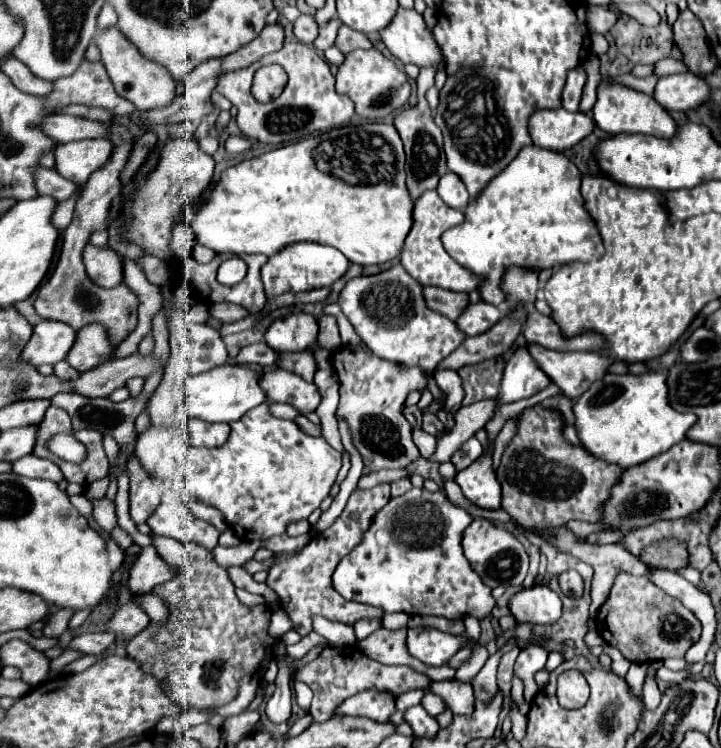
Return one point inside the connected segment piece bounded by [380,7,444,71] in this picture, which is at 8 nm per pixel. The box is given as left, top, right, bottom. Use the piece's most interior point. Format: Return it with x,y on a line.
408,38

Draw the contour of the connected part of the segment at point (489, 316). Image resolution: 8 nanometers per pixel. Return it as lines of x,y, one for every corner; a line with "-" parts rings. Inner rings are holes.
482,301
482,303
476,303
476,305
468,305
464,309
464,313
458,317
456,325
466,335
482,335
490,327
494,327
500,319
502,319
500,309

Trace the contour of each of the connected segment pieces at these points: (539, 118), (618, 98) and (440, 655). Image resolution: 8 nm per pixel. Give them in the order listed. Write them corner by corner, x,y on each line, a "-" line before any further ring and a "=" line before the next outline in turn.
542,109
530,117
530,135
534,145
564,151
580,143
594,131
594,121
584,113
570,113
566,109
=
602,75
602,83
598,85
598,101
592,109
596,125
610,133
644,133
644,135
654,135
654,137
672,137
676,133
676,121
664,111
662,105
656,103
654,97
640,93
632,87
614,83
610,75
=
474,617
464,619
464,625
466,625
466,631
462,635
450,635
450,633
442,633
442,631
430,629
430,627
408,629
406,645
408,645
410,655
430,667
448,665
448,661
460,649
464,649
480,639
480,623

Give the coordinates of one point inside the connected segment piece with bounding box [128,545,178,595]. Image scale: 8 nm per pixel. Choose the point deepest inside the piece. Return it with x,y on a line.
150,569

